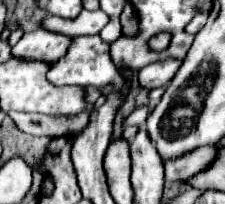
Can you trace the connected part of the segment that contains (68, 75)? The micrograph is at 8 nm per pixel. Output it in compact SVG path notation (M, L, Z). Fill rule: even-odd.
M76 36L72 38L72 50L60 60L52 64L52 70L48 70L48 80L55 86L73 86L88 84L104 92L104 96L122 90L126 78L116 70L110 58L110 46L100 36Z

